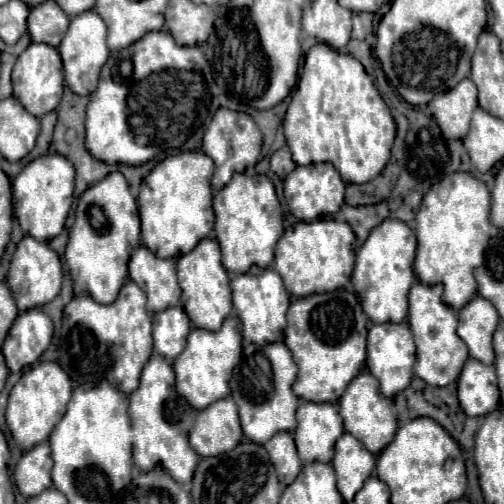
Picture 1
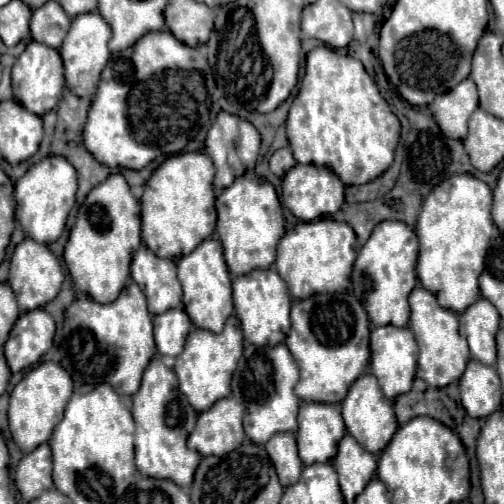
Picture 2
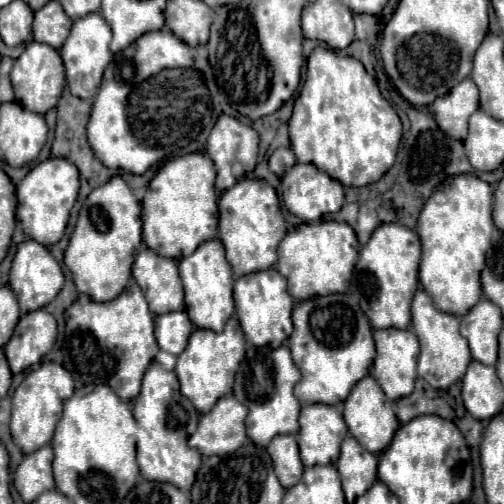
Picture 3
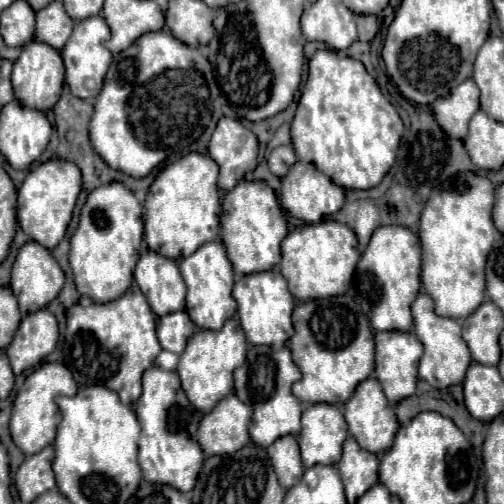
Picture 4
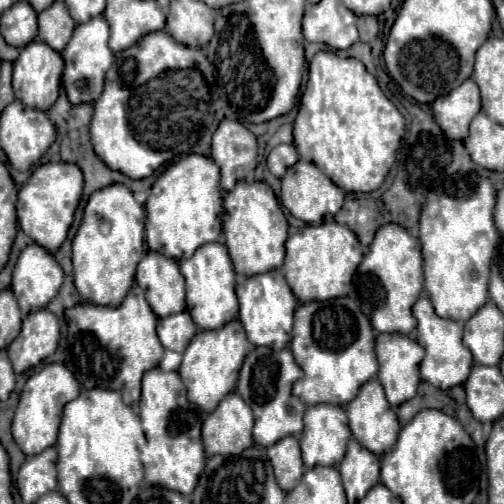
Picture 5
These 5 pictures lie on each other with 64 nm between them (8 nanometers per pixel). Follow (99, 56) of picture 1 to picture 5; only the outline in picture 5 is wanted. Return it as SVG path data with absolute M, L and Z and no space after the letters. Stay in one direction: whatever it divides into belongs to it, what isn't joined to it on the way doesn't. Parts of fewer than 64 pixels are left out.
M96 16L84 24L76 26L76 32L72 34L72 40L62 52L64 58L64 76L62 76L62 86L68 94L68 100L72 104L92 104L94 100L100 98L100 92L104 90L104 74L110 68L114 54L108 48L108 22L104 16Z

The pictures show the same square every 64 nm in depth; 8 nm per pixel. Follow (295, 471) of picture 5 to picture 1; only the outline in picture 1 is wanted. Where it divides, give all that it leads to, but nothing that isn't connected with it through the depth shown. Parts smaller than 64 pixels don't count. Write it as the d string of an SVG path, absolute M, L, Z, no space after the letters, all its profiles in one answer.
M278 432L276 436L272 436L264 444L264 448L266 448L266 452L268 452L268 456L276 468L278 480L284 486L292 484L296 480L296 476L300 474L300 468L302 468L292 434L290 432Z

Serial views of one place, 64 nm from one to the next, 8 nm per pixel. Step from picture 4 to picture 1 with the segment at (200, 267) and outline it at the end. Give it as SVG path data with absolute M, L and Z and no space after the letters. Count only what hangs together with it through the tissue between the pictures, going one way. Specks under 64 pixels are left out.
M204 238L192 252L178 258L178 282L182 288L182 306L196 328L216 330L232 312L230 276L222 266L220 246L214 238Z

